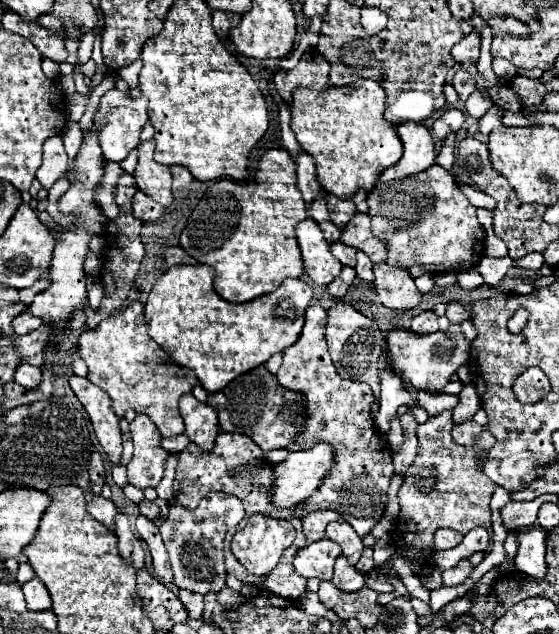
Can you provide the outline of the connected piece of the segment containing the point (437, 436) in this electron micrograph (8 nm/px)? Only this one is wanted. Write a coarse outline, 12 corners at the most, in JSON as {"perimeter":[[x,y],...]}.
{"perimeter":[[452,410],[416,428],[394,550],[430,564],[434,532],[492,528],[496,484],[452,440]]}

